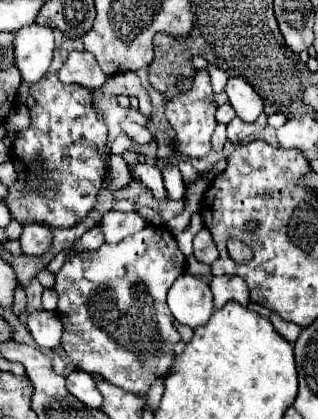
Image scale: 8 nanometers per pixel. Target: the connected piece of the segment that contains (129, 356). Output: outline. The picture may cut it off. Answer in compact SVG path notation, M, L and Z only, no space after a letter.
M150 226L150 228L142 228L140 232L128 236L126 240L118 242L118 244L104 244L100 246L98 250L94 252L74 252L68 256L68 260L64 262L64 266L60 268L60 272L56 274L56 286L54 290L58 292L60 300L58 300L58 308L56 308L56 314L60 316L62 324L64 324L64 334L62 334L62 350L66 352L66 356L72 360L72 364L78 368L78 370L84 370L84 372L90 372L92 376L100 376L104 378L106 382L114 384L114 386L120 386L122 390L126 392L132 392L132 394L138 394L138 396L144 396L150 386L156 382L156 378L166 378L170 368L172 368L172 362L174 362L174 346L176 342L180 340L180 334L178 330L172 326L172 312L166 304L166 292L168 288L174 284L174 280L186 272L186 256L180 252L180 248L176 246L176 240L172 236L172 232L168 232L168 228L164 226Z

